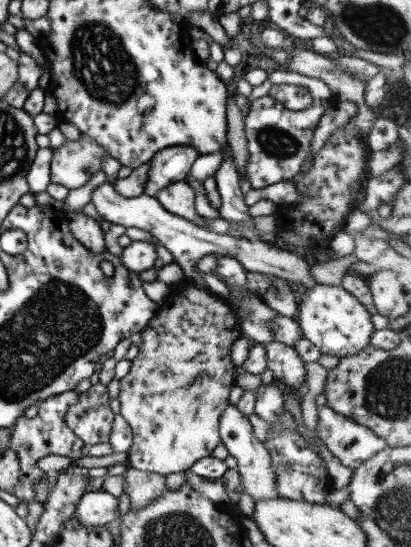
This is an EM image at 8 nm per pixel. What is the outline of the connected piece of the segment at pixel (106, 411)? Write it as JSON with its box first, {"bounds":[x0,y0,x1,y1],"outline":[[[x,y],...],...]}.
{"bounds":[66,383,115,447],"outline":[[[97,383],[86,392],[66,412],[66,425],[78,435],[88,447],[100,442],[109,442],[115,414],[110,408],[111,398],[107,385]]]}

